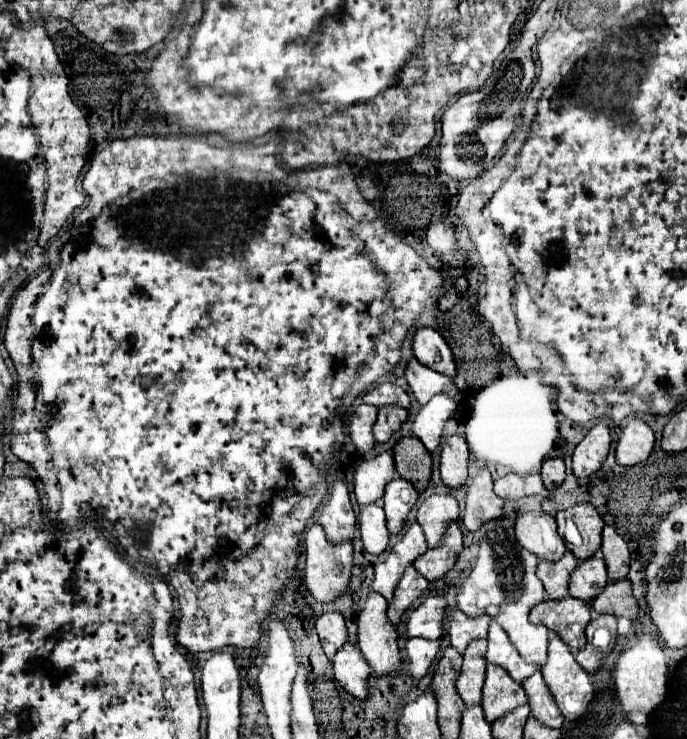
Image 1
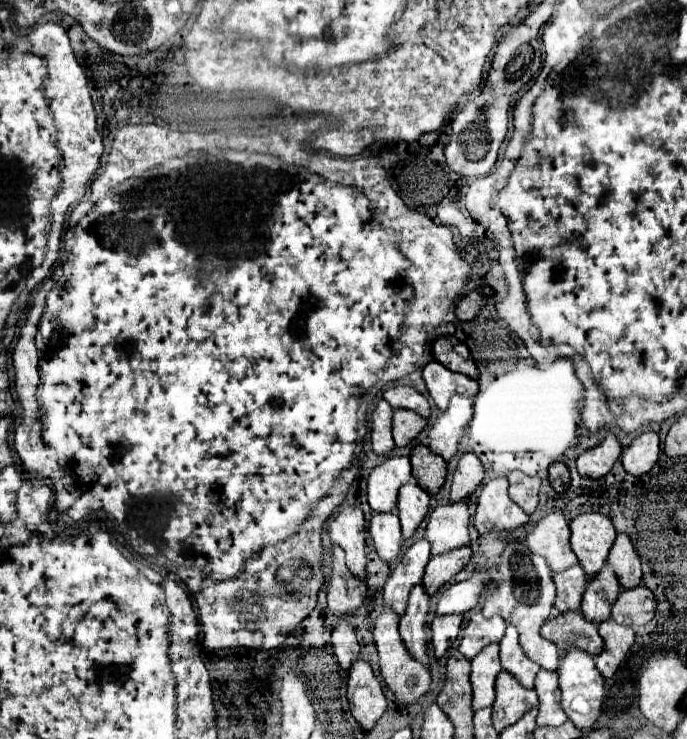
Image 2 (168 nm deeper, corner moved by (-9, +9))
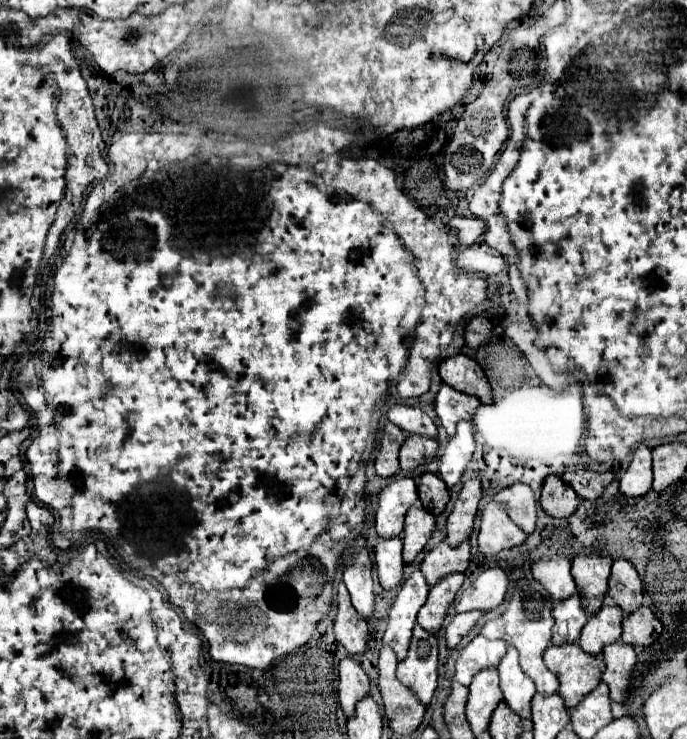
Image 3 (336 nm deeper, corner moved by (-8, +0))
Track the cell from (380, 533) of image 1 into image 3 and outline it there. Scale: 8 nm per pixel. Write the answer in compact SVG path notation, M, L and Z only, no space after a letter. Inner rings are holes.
M380 539L376 549L376 571L380 585L384 589L394 589L402 581L404 561L402 561L402 539Z

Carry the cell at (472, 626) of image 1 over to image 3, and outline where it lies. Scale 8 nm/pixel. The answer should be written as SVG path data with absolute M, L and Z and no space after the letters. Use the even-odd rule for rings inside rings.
M478 635L460 653L460 659L456 661L454 679L460 685L468 687L476 673L480 673L482 669L488 669L488 667L498 667L500 659L506 655L506 649L508 649L508 645L504 641L488 641L486 637Z

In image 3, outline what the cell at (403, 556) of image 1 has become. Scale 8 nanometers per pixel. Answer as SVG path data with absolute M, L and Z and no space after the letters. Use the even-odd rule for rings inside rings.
M416 567L392 603L388 629L384 633L384 645L392 647L398 661L404 661L408 653L412 629L416 625L416 615L418 609L424 605L426 597L428 597L428 585L424 581L424 575L420 575Z

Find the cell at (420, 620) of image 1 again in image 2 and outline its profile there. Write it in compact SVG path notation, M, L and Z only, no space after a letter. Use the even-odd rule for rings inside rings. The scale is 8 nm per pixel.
M479 572L479 574L473 574L469 580L447 586L441 592L435 616L451 616L451 614L469 612L471 608L477 606L479 594L489 580L491 580L491 576L487 572Z

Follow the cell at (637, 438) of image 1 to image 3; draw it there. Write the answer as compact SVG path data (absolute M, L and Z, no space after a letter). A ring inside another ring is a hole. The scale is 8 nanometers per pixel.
M638 445L632 463L620 479L620 493L626 497L642 497L652 489L652 449Z

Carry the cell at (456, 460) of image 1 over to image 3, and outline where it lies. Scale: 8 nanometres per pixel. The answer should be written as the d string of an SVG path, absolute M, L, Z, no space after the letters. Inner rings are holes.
M470 479L464 483L456 505L448 517L448 545L456 547L460 543L464 543L474 529L474 517L478 513L478 503L480 503L482 491L480 491L480 481L478 479Z

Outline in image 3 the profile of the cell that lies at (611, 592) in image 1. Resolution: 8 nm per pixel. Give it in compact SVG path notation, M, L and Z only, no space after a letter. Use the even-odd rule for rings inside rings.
M640 607L634 613L624 617L624 633L622 641L628 645L652 645L656 637L662 633L662 623L654 617L654 613L648 607Z

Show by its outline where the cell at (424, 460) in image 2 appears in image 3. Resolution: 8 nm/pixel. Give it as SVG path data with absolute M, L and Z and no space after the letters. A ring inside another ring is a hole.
M426 473L418 479L418 495L424 509L432 515L440 515L450 499L448 487L444 485L444 481L432 473Z

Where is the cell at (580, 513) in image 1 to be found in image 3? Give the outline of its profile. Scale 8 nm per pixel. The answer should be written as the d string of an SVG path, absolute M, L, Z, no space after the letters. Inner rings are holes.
M580 555L572 563L572 577L588 615L594 615L602 607L602 599L608 591L610 567L612 561L598 555Z

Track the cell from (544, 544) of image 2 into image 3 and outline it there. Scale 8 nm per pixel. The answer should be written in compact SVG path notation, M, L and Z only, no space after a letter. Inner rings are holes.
M554 555L532 565L534 579L544 585L552 601L564 601L576 593L574 579L570 575L570 561L566 557Z

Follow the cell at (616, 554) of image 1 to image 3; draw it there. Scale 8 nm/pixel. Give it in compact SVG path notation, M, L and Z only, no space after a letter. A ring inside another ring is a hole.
M626 559L614 561L608 595L612 597L612 603L618 605L626 615L642 605L642 581Z

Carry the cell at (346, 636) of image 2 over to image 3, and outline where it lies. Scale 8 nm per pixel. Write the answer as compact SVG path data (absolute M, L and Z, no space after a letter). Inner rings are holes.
M350 657L342 659L340 667L338 667L338 675L340 675L340 687L338 687L338 701L340 707L344 711L344 715L350 719L354 715L356 703L368 695L370 689L370 681L364 673L364 669Z

